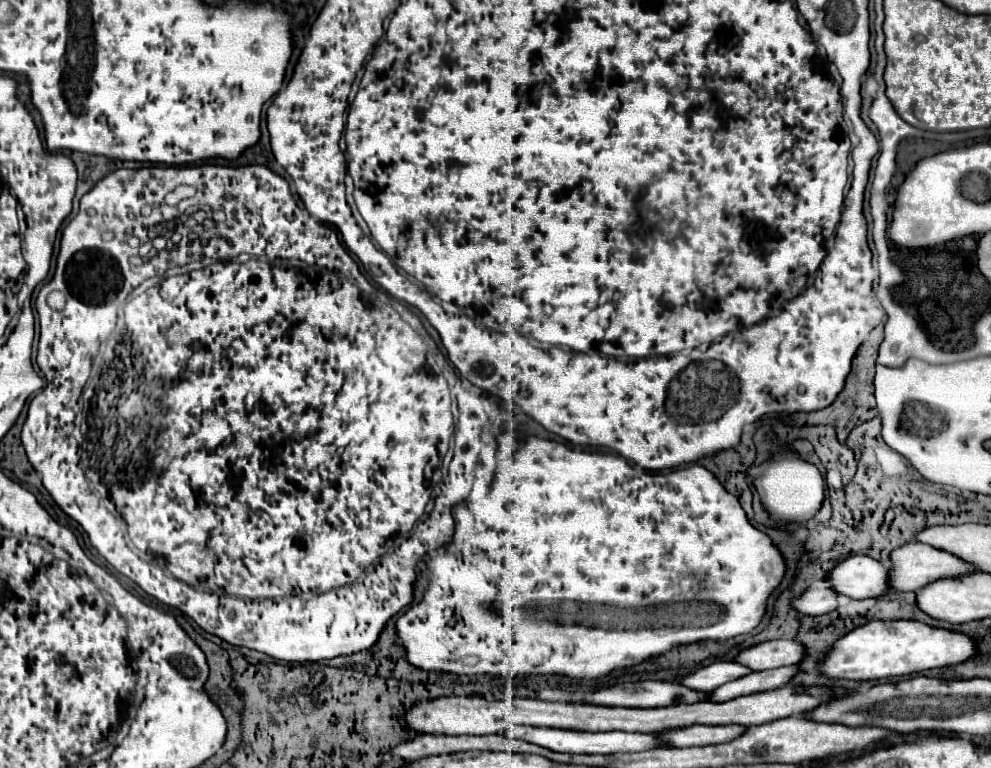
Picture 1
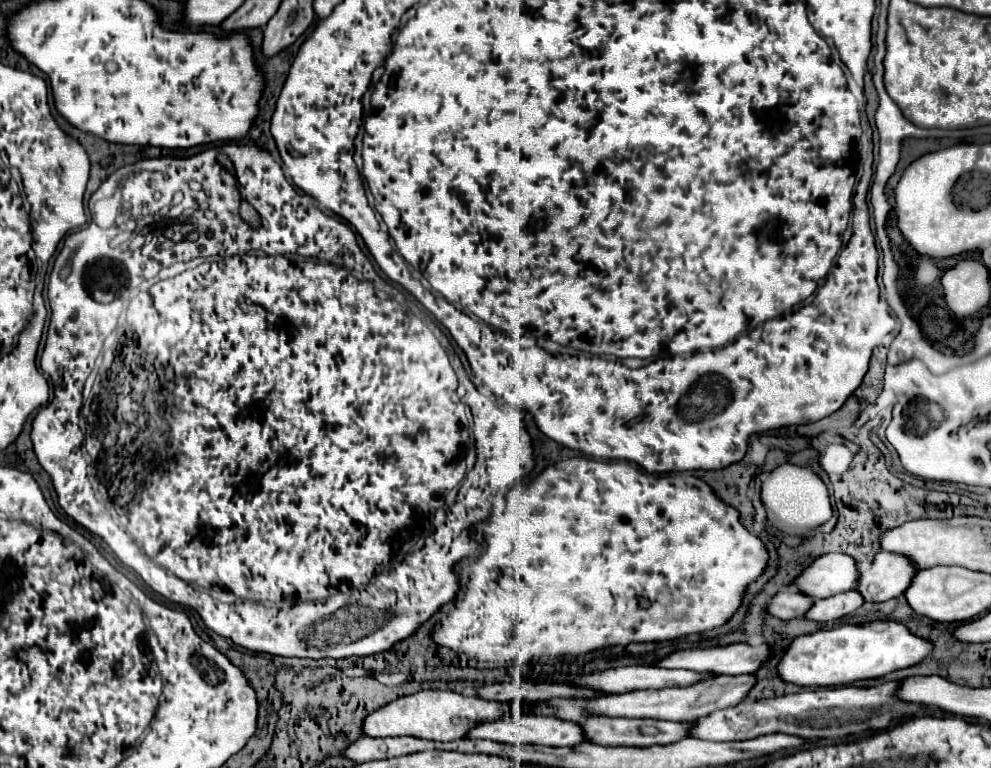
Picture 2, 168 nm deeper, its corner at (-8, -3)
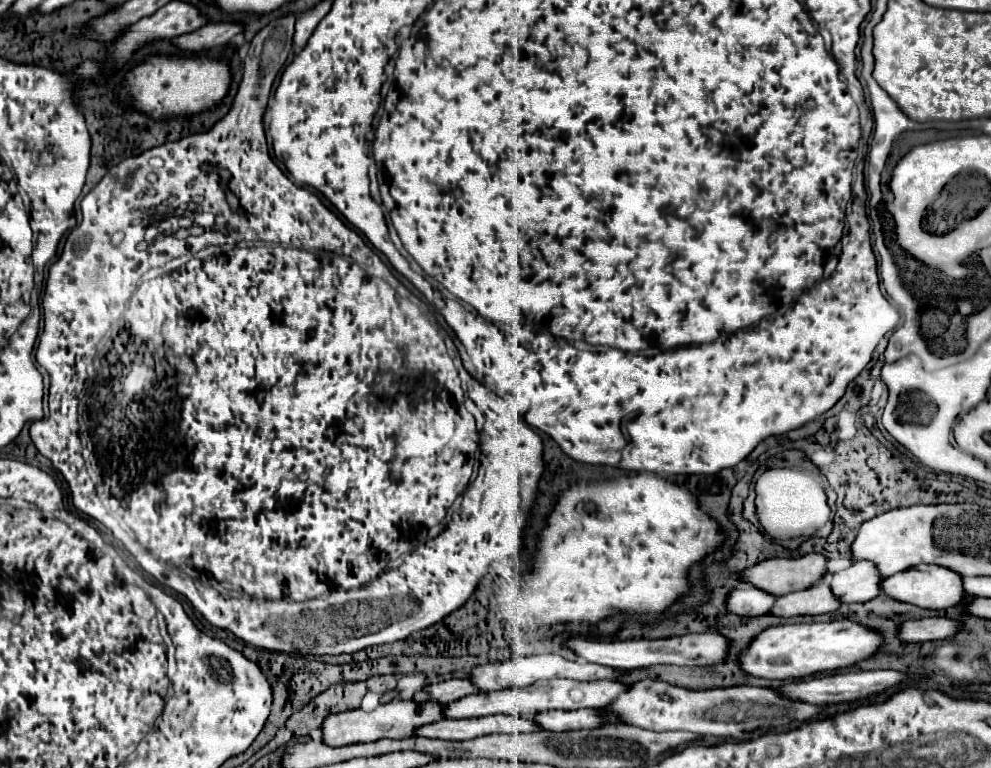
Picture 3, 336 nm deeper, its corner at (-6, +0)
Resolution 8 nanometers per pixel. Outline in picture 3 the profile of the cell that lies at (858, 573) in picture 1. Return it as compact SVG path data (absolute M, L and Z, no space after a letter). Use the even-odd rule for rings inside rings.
M817 553L803 557L771 557L743 569L739 581L745 581L769 595L785 595L807 589L827 573L827 559Z

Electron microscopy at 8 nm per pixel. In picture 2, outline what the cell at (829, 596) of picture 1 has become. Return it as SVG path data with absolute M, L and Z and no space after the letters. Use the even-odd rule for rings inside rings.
M781 588L769 604L769 614L777 616L781 620L803 618L807 614L807 610L811 610L811 604L813 604L811 596L805 596L801 592L793 592L789 588Z

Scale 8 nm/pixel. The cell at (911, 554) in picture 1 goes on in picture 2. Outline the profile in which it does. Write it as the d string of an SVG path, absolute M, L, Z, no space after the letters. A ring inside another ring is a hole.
M879 552L873 560L873 566L861 572L859 592L869 602L885 602L903 596L917 572L919 568L915 568L915 562L907 556Z

